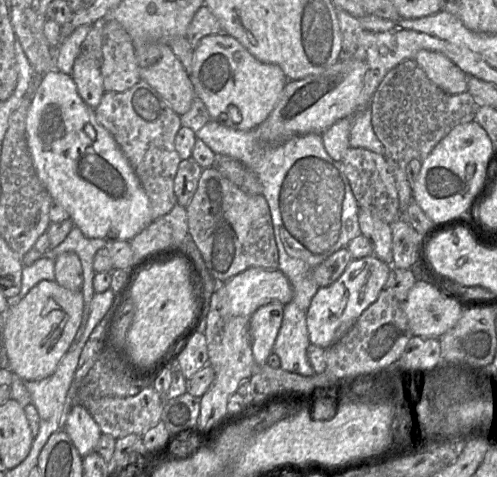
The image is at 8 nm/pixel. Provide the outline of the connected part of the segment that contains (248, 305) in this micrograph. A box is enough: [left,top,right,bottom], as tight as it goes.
[216,267,293,317]

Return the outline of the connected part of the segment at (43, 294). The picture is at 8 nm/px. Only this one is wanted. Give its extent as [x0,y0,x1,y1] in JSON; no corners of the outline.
[4,280,83,381]

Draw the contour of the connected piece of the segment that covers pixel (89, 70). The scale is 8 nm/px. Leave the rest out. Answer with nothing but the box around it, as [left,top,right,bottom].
[71,55,105,109]

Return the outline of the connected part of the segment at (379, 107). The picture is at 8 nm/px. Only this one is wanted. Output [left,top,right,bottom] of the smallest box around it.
[369,59,480,222]

